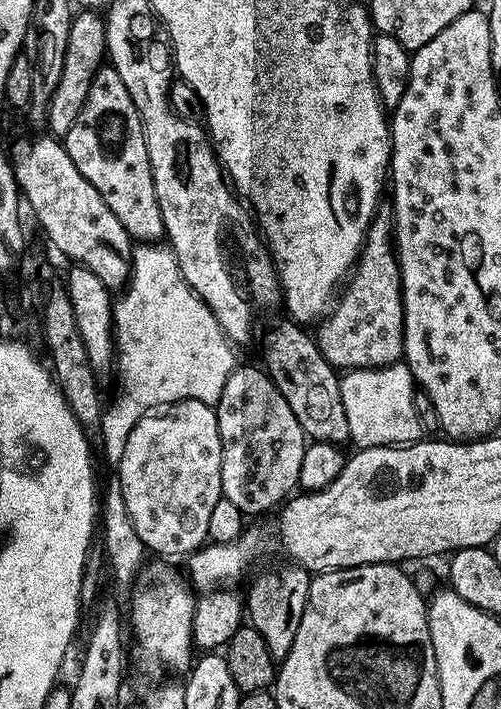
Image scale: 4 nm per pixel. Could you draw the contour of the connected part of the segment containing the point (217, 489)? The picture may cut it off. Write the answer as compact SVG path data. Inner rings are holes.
M181 400L155 414L141 415L123 444L118 485L145 549L160 556L187 557L203 548L210 513L222 499L224 459L215 407Z

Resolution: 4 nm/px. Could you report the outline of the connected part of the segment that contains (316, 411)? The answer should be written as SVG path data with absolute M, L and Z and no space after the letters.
M288 318L274 325L264 336L262 364L282 398L286 398L290 410L294 410L294 418L298 418L305 437L316 442L344 446L354 429L346 418L342 380L337 369L326 362L316 344L315 335L308 331L307 327Z

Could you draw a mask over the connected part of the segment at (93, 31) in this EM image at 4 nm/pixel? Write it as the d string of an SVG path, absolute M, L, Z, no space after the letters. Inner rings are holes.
M96 10L81 11L70 26L70 38L66 42L66 62L62 62L62 78L58 78L58 86L48 103L46 128L51 135L63 138L68 133L68 125L78 118L88 97L92 80L105 60L104 20L101 13Z

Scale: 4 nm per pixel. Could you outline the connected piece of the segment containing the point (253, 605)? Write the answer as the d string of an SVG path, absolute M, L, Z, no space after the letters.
M284 562L281 568L272 568L264 572L252 584L248 596L246 592L246 616L251 627L262 634L273 660L279 662L290 654L290 645L294 642L294 634L298 634L298 622L302 622L302 610L306 610L310 576L305 569Z

